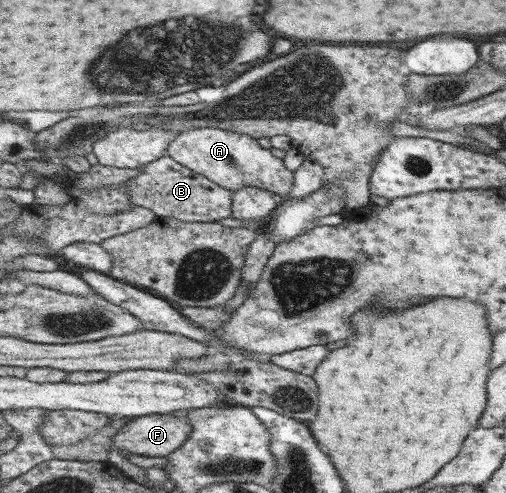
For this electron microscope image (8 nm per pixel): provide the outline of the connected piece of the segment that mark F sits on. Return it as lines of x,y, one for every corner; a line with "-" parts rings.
153,414
135,417
131,423
125,425
123,429
119,429
117,432
117,436
114,438
114,446
119,453
168,458
172,452
184,446
186,440
193,432
193,426
191,426
191,420
189,420
188,415

